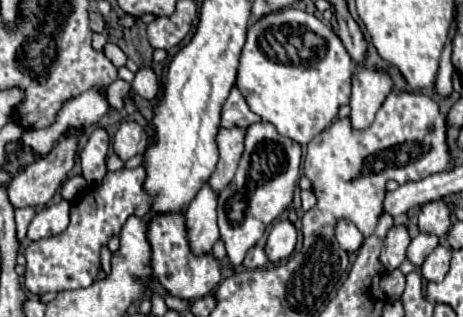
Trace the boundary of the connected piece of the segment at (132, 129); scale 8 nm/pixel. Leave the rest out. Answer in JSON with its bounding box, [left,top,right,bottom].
[114,122,148,160]

